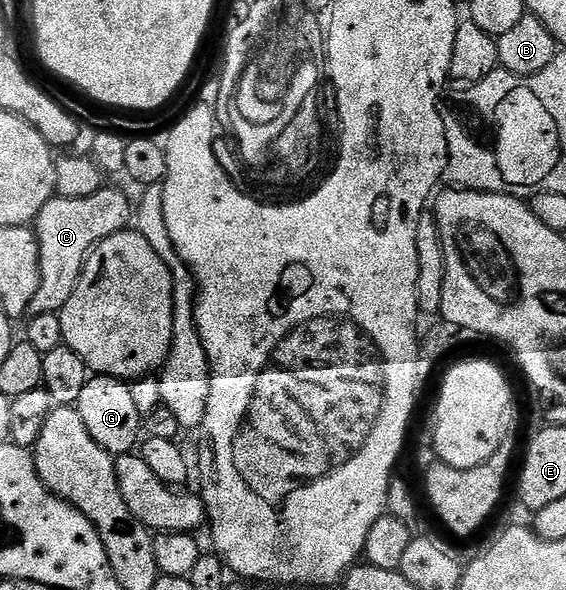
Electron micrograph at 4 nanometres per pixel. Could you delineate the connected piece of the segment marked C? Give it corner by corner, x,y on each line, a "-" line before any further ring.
111,185
101,187
98,193
90,193
90,197
61,199
54,197
38,213
34,221
34,230
38,249
40,250
40,280
38,293
34,293
34,301
30,301
28,315
42,313
58,313
70,301
70,293
78,285
80,275
84,271
84,262
88,254
101,239
125,230
134,215
134,207
120,191

